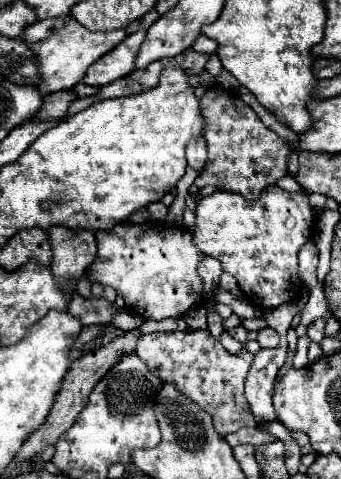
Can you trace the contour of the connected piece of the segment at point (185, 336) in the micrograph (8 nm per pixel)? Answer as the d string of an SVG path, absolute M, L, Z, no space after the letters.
M207 329L201 331L171 331L149 333L137 343L137 355L165 381L171 383L189 401L199 405L213 417L213 425L221 437L245 425L257 425L249 403L243 395L243 381L251 367L253 355L245 349L241 355L231 355L217 343Z

